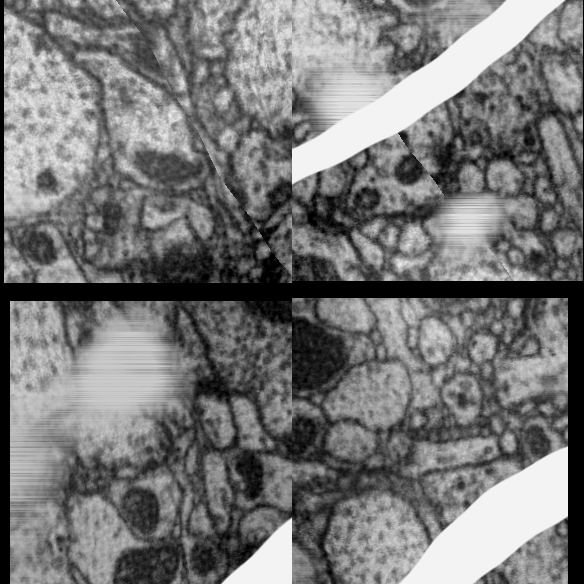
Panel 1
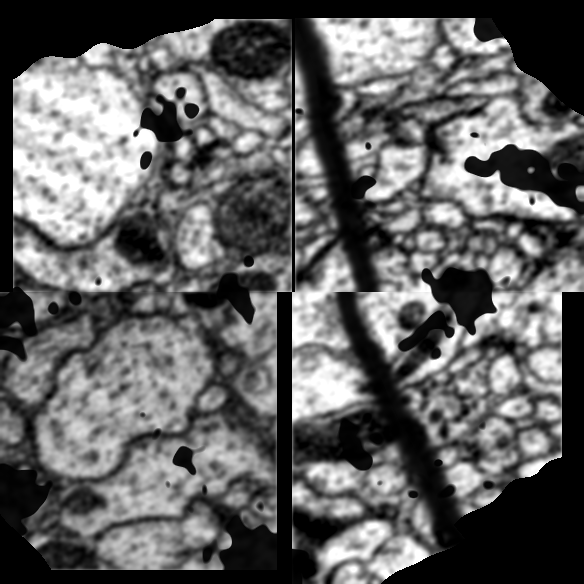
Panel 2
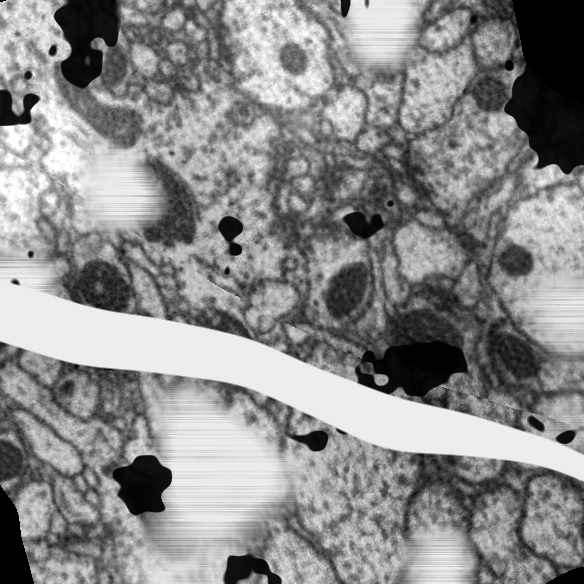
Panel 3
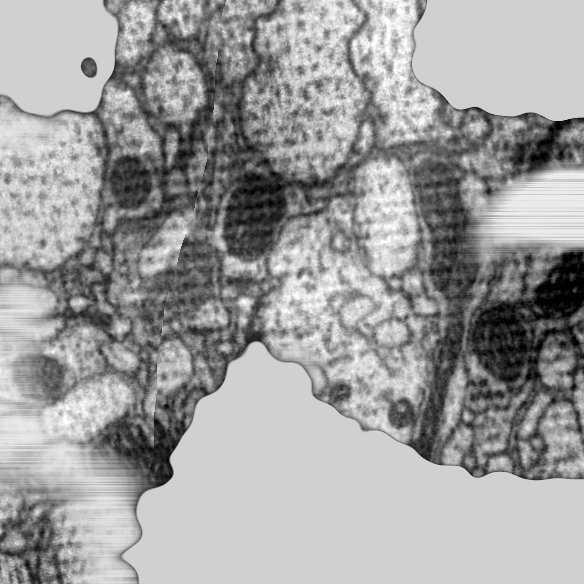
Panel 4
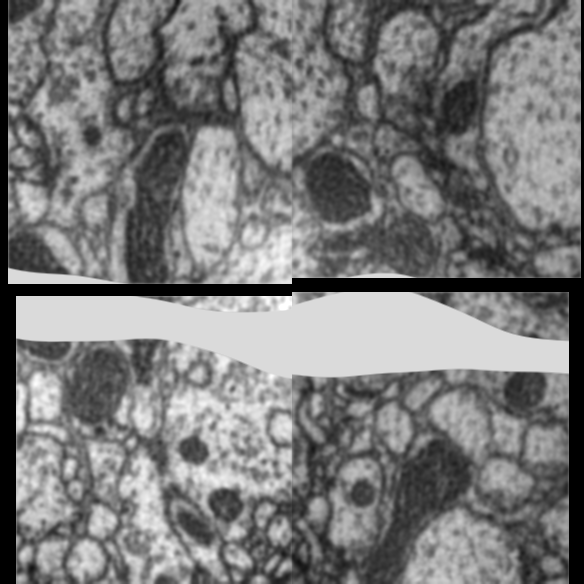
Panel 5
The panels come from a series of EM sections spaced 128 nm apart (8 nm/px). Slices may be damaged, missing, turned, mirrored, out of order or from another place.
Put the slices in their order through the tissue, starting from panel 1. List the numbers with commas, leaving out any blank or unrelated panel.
1, 2, 4, 5, 3

